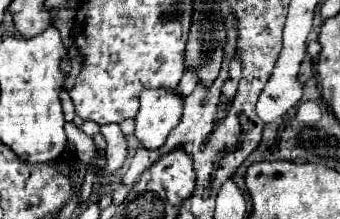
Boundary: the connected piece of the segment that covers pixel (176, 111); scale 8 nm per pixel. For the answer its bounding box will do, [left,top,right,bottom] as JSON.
[135,90,183,150]

